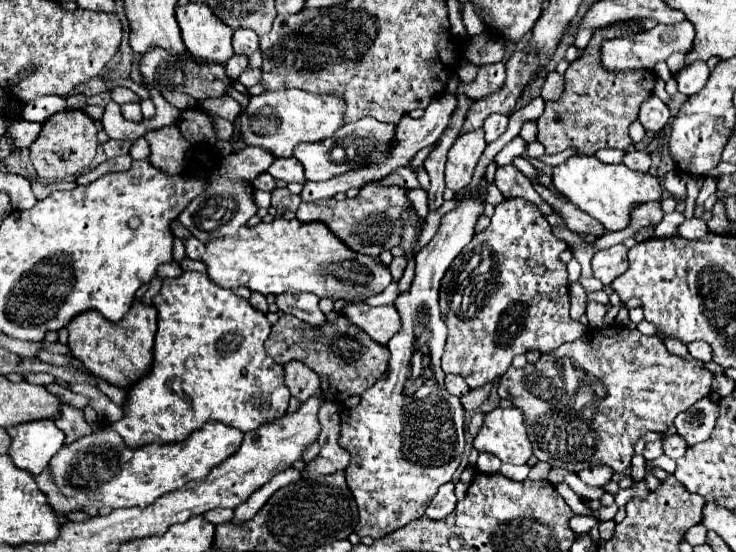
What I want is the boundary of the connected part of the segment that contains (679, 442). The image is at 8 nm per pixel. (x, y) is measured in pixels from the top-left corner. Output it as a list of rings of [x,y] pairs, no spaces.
[[[678,433],[664,439],[664,451],[672,459],[680,459],[686,453],[686,449],[688,449],[686,439],[682,439],[682,435],[678,435]]]

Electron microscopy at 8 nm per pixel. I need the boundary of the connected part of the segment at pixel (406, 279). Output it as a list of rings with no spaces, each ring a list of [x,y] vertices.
[[[415,258],[414,263],[408,263],[403,273],[402,278],[399,280],[399,294],[404,293],[410,287],[415,275]]]

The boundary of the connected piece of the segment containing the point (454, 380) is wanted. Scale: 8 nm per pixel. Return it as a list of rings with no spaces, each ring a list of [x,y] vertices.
[[[446,375],[446,389],[456,397],[464,397],[466,393],[470,393],[470,387],[466,387],[466,381],[460,375]]]

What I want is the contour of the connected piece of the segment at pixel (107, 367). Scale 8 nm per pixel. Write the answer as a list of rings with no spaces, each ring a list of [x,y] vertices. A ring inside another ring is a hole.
[[[136,301],[126,313],[126,317],[122,317],[118,323],[110,323],[100,311],[80,313],[66,327],[70,333],[70,353],[84,363],[88,373],[126,389],[150,369],[152,343],[156,335],[156,317],[158,311],[154,309],[154,305],[146,305],[142,301]]]

